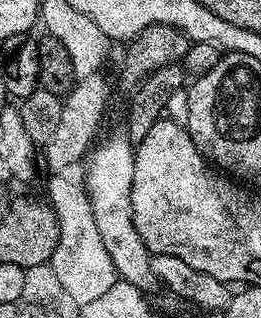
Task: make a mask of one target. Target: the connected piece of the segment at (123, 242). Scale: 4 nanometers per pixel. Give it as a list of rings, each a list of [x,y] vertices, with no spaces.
[[[124,134],[111,135],[103,143],[94,144],[85,157],[84,188],[87,192],[90,207],[103,245],[109,252],[118,276],[142,291],[156,286],[155,276],[151,271],[151,254],[137,234],[132,219],[132,183],[133,163],[135,162],[134,146]]]

